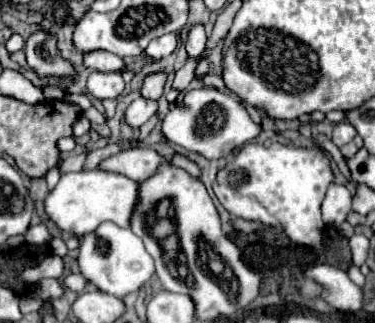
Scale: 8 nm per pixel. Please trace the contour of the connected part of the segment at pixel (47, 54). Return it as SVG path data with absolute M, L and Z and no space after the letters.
M41 29L35 31L25 43L25 55L27 55L29 67L37 73L37 77L77 81L75 67L67 59L63 59L57 51L55 35L49 35Z

